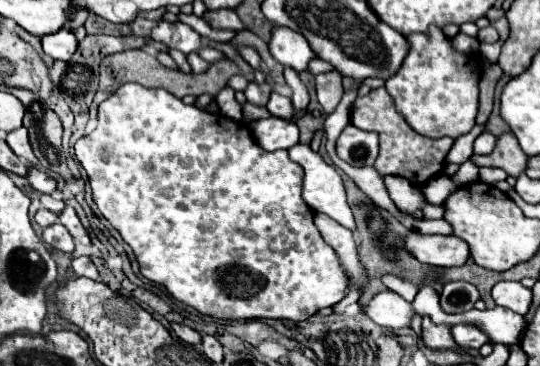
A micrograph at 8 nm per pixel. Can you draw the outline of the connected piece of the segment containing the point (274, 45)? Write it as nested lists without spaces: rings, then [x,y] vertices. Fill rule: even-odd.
[[[274,25],[270,29],[268,49],[278,63],[294,67],[296,71],[306,71],[308,61],[314,57],[314,51],[302,33],[294,33],[292,29],[280,25]]]

